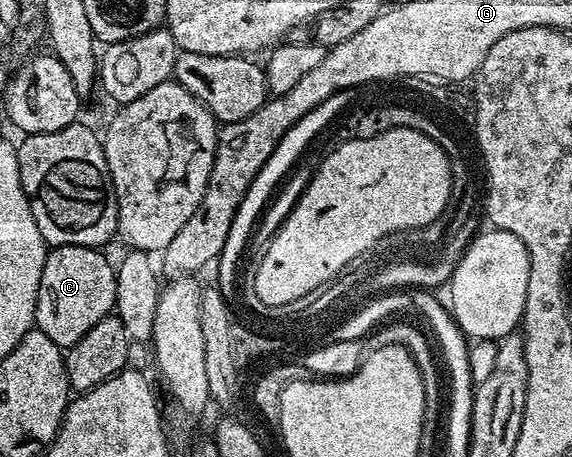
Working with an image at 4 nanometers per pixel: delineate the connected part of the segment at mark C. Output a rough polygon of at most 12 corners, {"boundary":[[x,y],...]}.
{"boundary":[[104,251],[45,253],[33,323],[62,350],[114,311]]}

